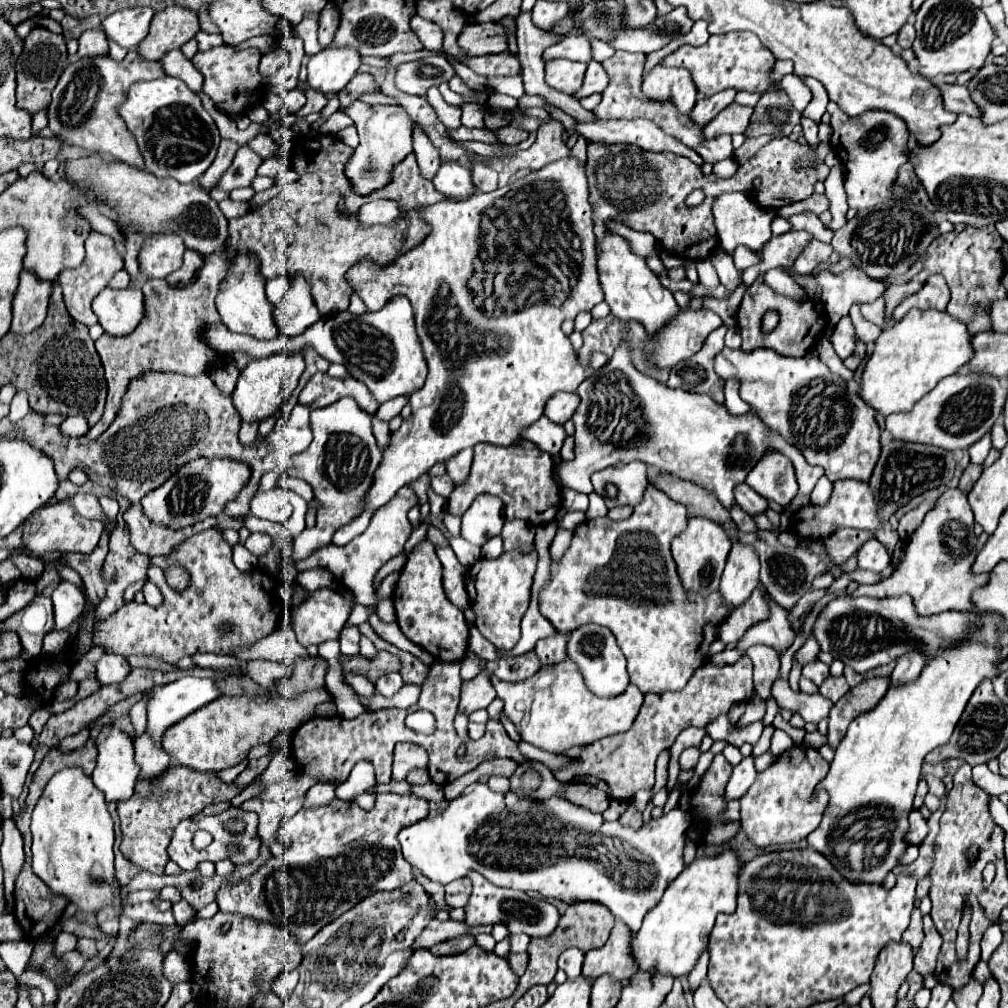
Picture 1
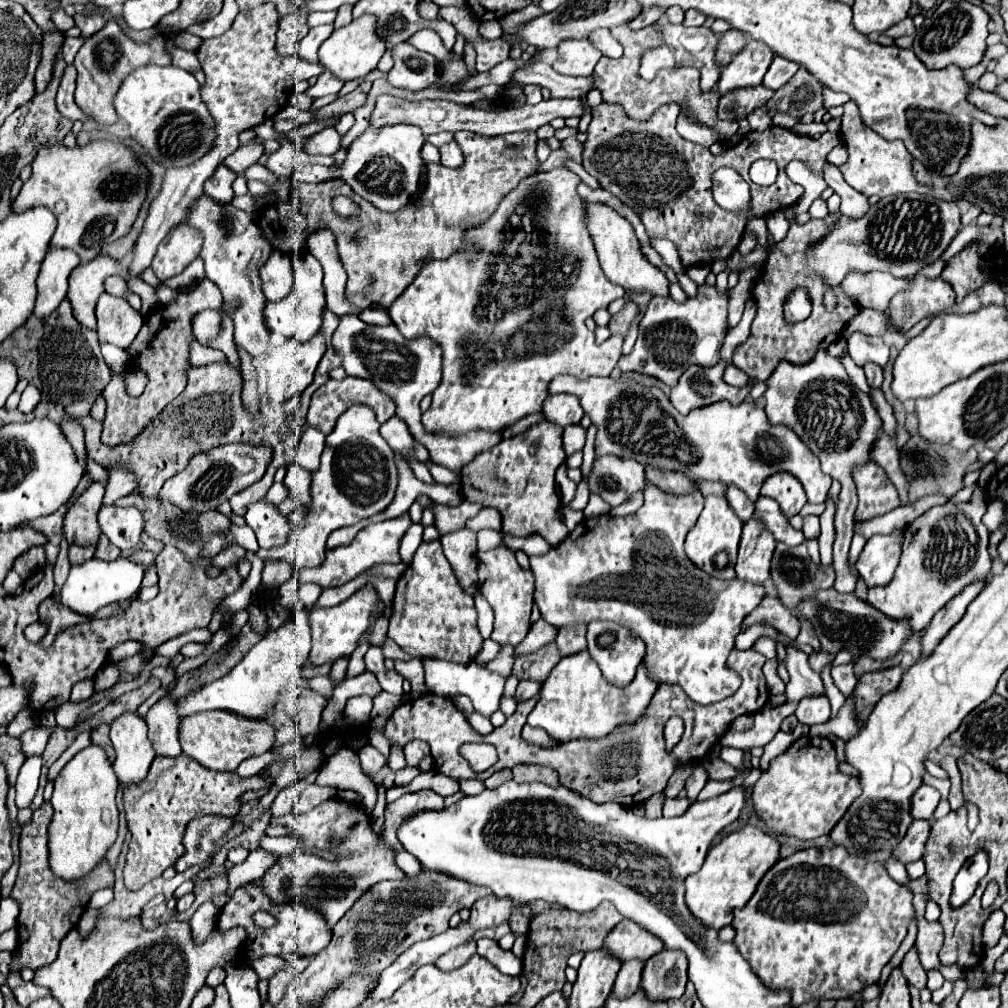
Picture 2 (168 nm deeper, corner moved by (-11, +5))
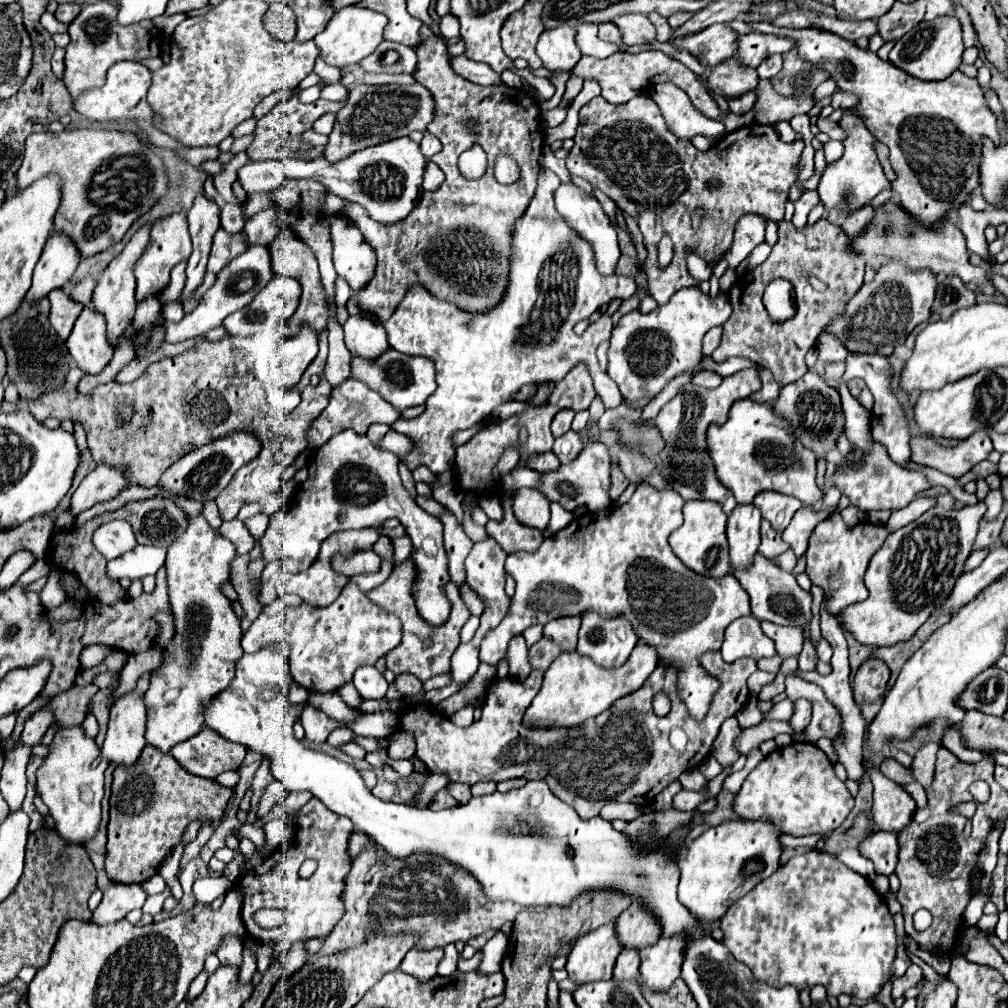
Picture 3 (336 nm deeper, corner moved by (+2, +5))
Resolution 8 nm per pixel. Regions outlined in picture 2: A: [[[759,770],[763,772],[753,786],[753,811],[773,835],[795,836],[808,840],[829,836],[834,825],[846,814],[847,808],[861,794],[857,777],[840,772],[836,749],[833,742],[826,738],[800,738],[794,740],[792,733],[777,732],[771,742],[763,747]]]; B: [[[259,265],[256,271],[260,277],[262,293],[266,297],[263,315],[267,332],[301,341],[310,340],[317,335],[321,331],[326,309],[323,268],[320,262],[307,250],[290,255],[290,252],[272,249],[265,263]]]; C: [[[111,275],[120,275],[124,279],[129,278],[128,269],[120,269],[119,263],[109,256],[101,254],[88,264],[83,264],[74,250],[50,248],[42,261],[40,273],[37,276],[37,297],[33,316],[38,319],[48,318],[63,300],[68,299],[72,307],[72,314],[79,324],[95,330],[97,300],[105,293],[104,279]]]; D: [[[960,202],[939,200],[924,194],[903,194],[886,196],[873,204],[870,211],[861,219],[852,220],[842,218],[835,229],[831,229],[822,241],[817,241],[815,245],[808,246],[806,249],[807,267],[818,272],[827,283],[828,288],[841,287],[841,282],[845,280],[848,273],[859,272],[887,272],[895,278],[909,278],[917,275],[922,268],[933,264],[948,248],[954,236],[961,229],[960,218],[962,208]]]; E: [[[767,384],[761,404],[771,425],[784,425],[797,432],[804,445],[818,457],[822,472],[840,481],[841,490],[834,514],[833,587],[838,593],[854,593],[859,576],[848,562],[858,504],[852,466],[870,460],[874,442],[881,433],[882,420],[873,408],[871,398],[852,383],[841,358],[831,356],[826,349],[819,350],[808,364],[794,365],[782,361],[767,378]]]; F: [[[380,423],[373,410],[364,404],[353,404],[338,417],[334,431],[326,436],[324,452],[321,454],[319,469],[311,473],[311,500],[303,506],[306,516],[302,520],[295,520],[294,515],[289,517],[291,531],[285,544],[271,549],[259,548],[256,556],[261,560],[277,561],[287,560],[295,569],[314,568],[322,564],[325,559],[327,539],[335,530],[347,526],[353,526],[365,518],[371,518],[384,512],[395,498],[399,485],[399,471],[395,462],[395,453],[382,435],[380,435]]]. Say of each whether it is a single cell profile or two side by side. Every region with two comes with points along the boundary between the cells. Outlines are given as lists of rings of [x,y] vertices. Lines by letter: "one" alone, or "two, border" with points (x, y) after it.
A: two, border (795, 741), (768, 765), (765, 772)
B: two, border (292, 255), (291, 272), (293, 279), (289, 291), (284, 297), (267, 303)
C: two, border (80, 262), (69, 274), (67, 298)
D: one
E: one
F: one

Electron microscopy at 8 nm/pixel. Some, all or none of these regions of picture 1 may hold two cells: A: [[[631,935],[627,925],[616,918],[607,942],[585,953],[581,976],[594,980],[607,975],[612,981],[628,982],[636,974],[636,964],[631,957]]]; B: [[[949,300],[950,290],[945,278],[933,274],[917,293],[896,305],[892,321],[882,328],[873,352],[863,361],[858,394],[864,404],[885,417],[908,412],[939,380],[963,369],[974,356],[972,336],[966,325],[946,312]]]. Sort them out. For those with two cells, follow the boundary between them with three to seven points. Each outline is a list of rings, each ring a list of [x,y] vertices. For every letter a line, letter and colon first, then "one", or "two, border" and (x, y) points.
A: one
B: two, border (945, 312), (934, 308), (921, 310), (912, 307), (899, 319), (892, 321)

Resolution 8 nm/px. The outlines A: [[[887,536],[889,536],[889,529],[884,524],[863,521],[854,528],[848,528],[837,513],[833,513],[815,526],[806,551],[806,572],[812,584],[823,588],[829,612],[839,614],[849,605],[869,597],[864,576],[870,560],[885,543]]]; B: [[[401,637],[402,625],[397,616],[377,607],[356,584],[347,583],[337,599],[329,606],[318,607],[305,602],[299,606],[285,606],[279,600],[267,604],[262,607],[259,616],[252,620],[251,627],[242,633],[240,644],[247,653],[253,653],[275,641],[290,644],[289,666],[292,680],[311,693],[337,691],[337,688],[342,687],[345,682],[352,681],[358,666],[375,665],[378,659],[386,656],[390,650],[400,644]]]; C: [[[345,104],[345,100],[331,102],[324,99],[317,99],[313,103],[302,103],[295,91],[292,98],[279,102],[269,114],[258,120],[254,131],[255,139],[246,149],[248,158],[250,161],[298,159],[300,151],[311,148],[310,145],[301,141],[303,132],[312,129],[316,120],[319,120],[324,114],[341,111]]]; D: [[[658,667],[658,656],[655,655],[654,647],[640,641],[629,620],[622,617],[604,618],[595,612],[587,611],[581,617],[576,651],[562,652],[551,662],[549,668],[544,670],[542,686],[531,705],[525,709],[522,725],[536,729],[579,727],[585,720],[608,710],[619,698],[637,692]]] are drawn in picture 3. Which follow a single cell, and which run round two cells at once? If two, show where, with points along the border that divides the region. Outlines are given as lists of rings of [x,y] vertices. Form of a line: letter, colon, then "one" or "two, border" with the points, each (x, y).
A: one
B: one
C: one
D: two, border (639, 640), (624, 662), (614, 668), (597, 666), (586, 655), (576, 651)

